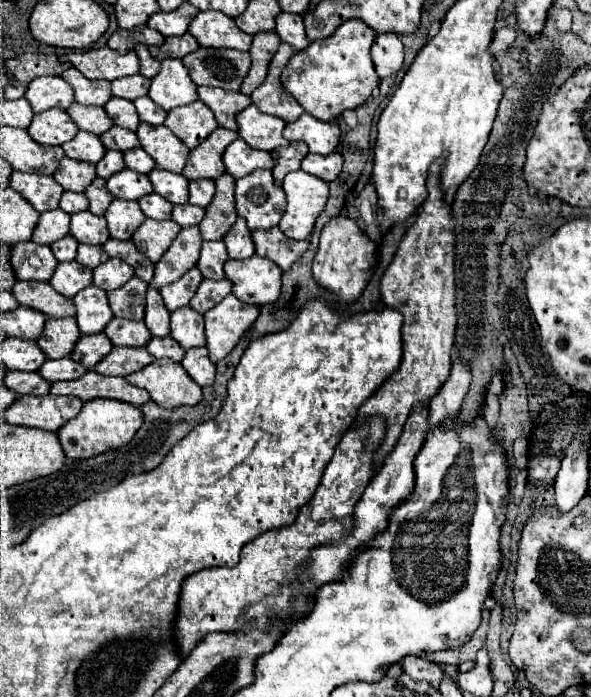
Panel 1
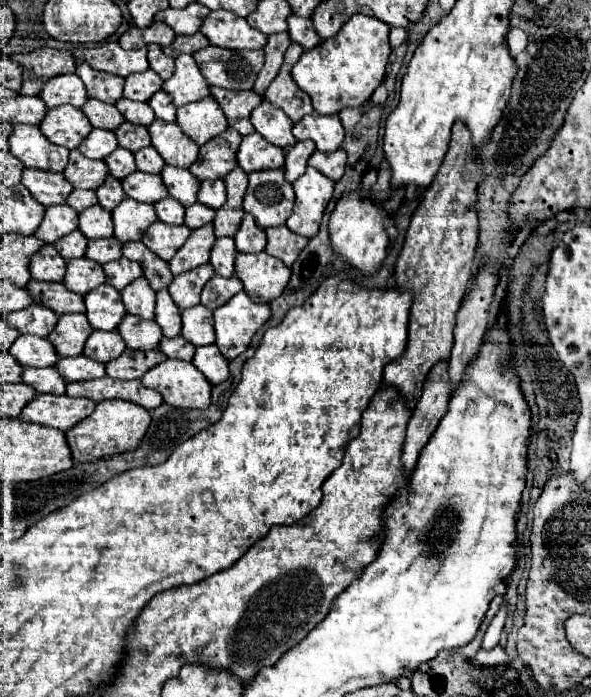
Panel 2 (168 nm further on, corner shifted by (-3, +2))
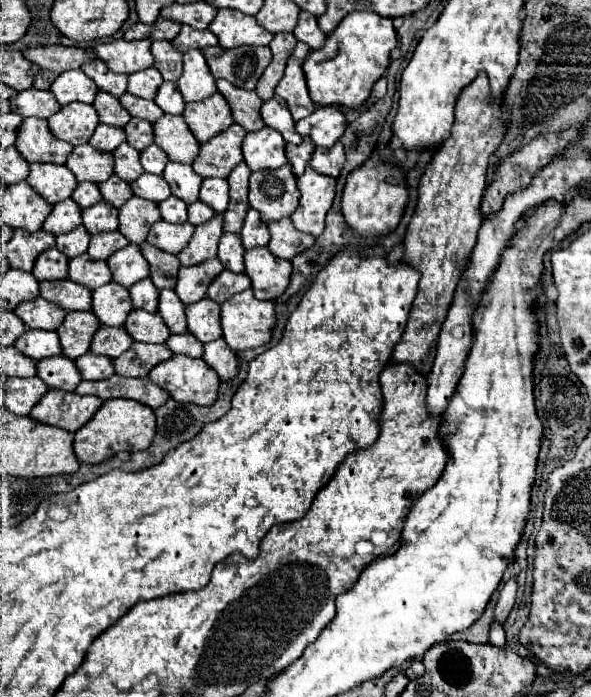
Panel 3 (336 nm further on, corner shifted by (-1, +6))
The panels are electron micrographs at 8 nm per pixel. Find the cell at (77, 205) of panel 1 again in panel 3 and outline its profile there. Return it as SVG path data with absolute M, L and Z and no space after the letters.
M77 183L77 189L73 191L71 199L81 207L91 207L95 203L101 201L101 193L99 193L99 187L95 183Z

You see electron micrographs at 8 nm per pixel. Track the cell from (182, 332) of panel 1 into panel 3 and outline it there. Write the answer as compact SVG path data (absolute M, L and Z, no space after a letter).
M201 299L199 303L187 305L187 329L195 335L201 343L209 343L221 337L219 325L219 305L211 299Z

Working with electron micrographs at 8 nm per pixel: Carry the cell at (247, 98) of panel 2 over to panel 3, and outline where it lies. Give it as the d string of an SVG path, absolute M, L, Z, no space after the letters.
M225 79L217 81L217 91L227 99L235 123L239 123L245 131L259 131L265 127L265 123L259 115L263 101L257 97L255 91L235 87Z

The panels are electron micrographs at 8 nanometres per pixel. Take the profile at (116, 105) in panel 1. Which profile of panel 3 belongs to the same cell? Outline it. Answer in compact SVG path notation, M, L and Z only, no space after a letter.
M125 93L119 97L121 105L131 113L131 117L137 117L137 119L145 119L145 121L151 121L155 123L163 111L155 105L155 101L147 101L147 99L141 99L141 97L135 97L131 93Z

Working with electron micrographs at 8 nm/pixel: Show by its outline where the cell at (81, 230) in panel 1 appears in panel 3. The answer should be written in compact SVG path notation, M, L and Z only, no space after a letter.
M105 201L83 209L83 225L91 235L117 229L117 209Z

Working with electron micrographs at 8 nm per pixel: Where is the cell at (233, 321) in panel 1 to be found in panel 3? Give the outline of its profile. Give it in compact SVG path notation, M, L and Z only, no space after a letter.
M241 291L227 299L221 305L221 329L223 329L223 339L233 351L243 351L243 349L253 349L259 345L269 343L271 339L271 327L275 325L275 307L273 301L259 301L253 297L253 291Z

